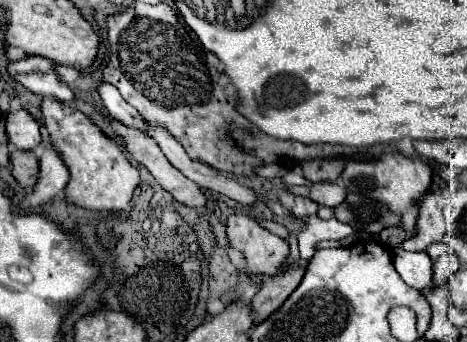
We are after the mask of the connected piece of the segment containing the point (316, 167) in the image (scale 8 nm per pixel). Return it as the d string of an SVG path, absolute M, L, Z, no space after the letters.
M312 159L302 163L304 177L310 183L336 181L344 169L344 159Z

